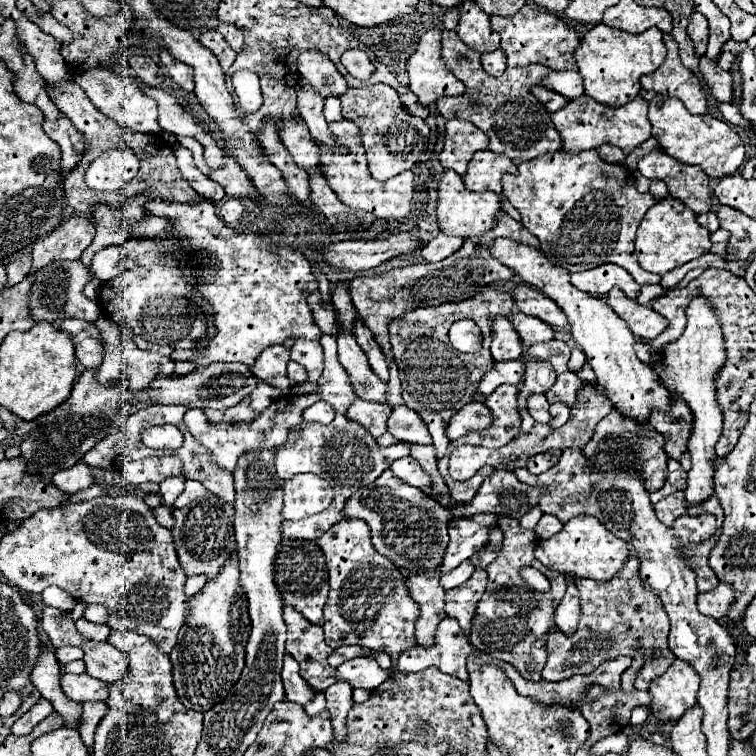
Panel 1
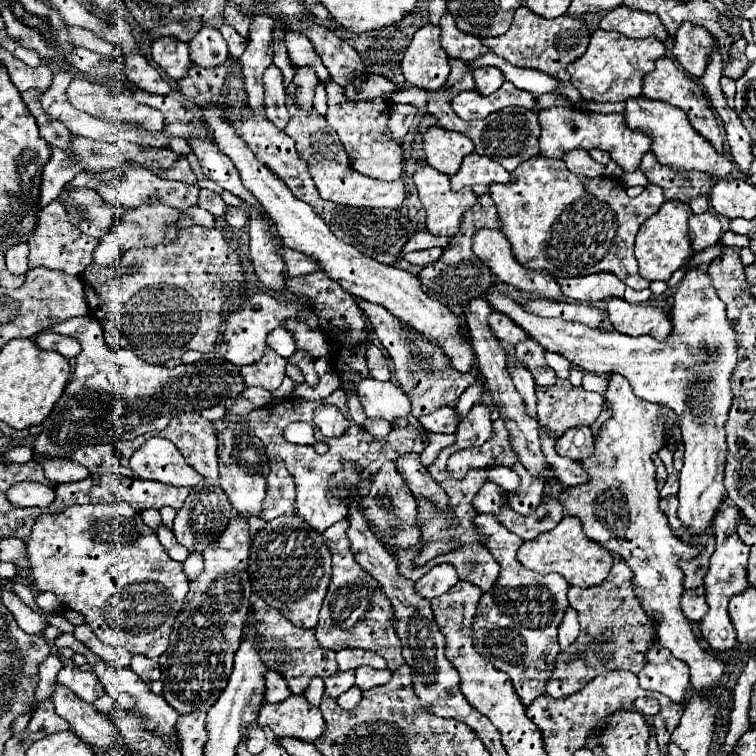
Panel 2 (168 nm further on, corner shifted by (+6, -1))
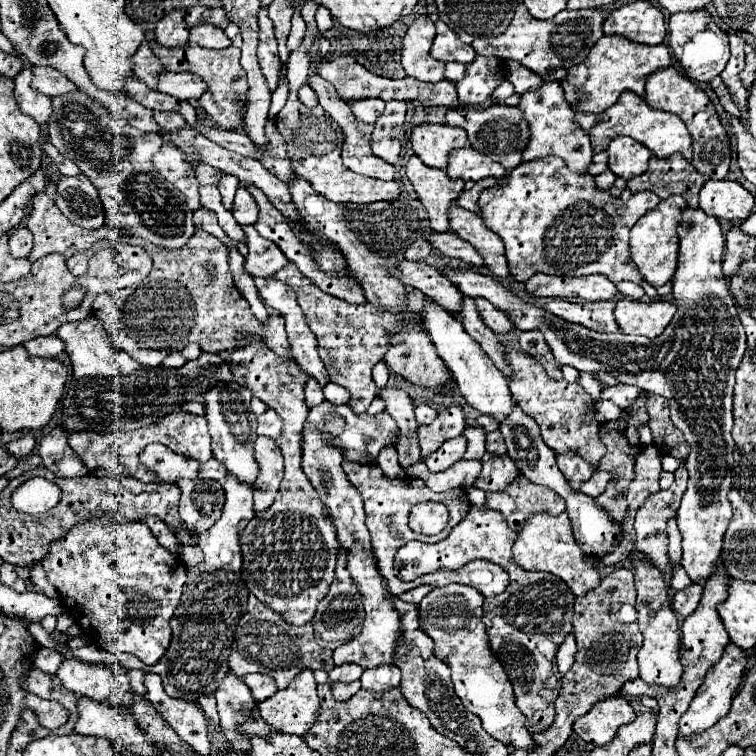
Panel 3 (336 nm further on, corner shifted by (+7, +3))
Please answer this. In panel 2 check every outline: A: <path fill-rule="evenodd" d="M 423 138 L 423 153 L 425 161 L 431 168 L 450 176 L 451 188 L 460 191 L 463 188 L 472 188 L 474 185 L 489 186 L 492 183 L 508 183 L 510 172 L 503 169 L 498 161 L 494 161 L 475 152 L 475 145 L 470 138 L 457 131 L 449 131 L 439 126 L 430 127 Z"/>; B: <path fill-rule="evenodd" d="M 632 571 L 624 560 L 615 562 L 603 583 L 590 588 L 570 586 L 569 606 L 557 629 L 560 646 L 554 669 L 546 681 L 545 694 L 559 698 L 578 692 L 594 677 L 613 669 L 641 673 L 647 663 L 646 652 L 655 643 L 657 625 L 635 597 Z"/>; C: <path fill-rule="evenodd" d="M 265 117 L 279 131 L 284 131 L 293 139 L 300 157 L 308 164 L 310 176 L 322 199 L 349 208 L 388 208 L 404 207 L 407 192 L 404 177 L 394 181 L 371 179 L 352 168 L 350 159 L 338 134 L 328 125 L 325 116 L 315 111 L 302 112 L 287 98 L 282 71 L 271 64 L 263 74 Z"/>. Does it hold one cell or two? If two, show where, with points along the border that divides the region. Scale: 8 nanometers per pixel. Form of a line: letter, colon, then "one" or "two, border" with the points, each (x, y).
A: two, border (474, 152), (470, 152), (461, 161), (457, 171), (450, 177)
B: two, border (569, 606), (575, 610), (578, 633), (575, 639), (565, 649), (561, 650)
C: two, border (288, 99), (285, 104), (289, 117), (284, 130)

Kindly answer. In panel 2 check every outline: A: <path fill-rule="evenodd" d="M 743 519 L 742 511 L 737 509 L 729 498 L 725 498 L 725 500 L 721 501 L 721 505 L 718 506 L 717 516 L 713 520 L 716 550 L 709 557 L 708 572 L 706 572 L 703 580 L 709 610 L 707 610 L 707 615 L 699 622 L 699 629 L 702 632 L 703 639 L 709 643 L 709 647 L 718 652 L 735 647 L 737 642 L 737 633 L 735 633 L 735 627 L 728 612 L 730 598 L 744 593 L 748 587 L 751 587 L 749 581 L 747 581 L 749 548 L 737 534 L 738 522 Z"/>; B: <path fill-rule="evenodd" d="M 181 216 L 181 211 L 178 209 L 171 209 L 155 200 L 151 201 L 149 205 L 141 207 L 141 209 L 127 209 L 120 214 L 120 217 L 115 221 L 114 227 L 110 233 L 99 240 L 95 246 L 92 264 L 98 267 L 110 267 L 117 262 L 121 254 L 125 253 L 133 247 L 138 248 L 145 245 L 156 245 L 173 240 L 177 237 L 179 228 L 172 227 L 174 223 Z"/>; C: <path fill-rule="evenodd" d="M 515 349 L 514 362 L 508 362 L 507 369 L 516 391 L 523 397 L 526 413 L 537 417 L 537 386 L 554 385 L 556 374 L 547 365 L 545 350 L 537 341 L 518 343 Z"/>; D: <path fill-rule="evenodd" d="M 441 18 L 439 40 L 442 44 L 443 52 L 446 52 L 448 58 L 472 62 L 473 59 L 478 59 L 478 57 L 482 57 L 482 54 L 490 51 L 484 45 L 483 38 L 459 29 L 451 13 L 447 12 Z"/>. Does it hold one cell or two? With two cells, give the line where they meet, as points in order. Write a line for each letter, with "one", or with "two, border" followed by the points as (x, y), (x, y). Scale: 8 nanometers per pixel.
A: one
B: one
C: two, border (514, 362), (519, 362), (538, 384)
D: one

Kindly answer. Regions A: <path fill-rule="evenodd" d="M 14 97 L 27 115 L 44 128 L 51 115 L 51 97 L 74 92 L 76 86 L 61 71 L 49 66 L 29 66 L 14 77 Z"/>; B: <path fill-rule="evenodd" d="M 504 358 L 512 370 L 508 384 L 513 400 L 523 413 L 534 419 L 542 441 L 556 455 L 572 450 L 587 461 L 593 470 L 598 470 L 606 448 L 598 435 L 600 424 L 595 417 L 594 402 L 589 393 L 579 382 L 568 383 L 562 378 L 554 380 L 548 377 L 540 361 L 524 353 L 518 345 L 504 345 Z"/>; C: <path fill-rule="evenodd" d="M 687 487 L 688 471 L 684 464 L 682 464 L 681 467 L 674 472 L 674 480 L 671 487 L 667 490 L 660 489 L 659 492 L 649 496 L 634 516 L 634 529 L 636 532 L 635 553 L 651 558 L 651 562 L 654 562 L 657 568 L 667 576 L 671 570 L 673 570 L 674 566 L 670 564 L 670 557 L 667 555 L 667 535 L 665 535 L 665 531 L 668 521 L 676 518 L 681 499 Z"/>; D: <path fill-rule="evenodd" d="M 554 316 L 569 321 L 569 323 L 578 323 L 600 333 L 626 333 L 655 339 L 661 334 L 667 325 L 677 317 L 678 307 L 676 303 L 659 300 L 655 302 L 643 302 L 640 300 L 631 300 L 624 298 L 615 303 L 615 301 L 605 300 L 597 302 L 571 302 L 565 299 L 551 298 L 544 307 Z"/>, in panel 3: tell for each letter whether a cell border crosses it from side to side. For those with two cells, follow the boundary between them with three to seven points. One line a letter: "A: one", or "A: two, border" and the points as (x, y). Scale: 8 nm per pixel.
A: two, border (29, 66), (32, 73), (30, 86), (35, 91), (42, 92), (50, 98)
B: one
C: one
D: two, border (616, 303), (613, 309), (613, 316), (621, 331)

